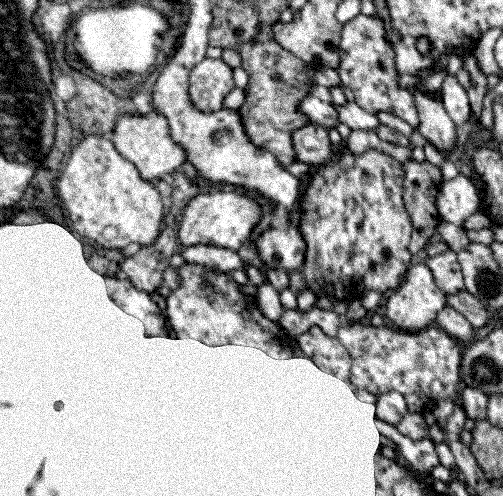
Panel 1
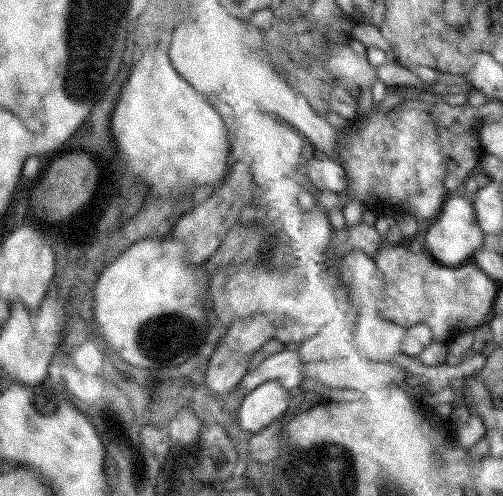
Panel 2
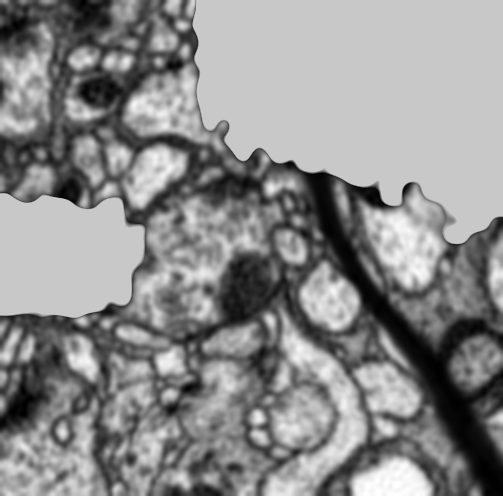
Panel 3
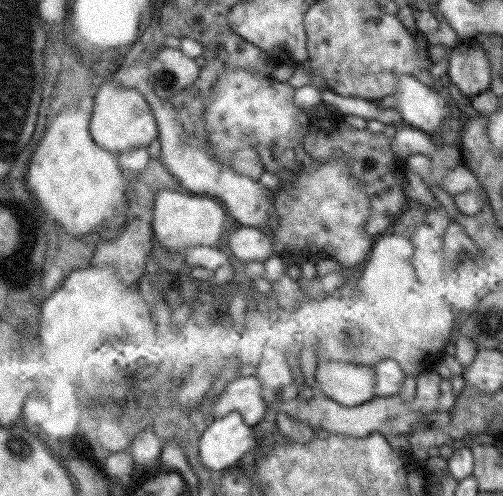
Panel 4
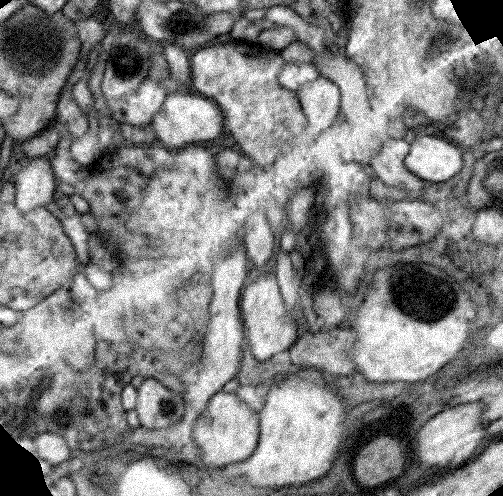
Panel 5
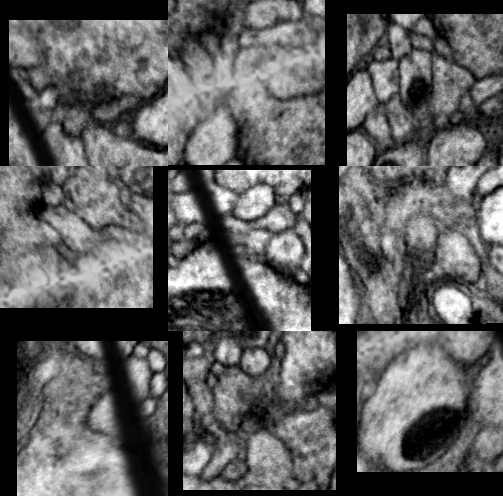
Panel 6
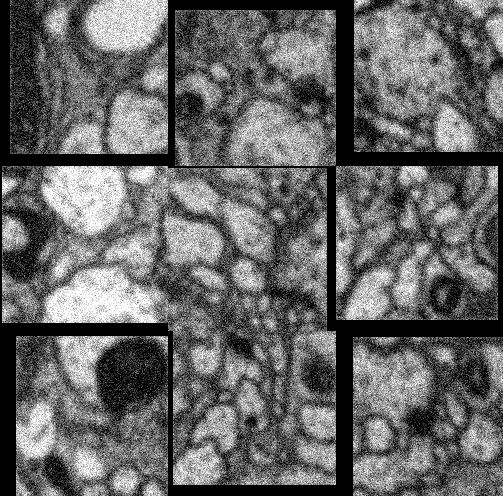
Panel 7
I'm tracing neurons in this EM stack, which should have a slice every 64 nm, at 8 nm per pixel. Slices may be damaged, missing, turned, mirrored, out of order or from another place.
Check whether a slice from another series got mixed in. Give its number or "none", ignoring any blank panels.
none

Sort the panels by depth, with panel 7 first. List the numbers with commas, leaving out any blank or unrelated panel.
7, 4, 5, 2, 1, 6, 3

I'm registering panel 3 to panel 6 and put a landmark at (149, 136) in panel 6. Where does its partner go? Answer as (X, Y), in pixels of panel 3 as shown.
(175, 152)

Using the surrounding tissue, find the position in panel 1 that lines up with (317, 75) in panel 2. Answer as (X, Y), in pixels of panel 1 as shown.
(286, 127)

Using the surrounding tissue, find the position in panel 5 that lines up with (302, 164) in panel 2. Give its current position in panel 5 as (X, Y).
(263, 275)

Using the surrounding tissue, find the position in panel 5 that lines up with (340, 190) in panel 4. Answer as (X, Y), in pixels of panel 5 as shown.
(163, 208)

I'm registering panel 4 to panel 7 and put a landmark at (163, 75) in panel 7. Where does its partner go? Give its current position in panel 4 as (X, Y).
(141, 72)

